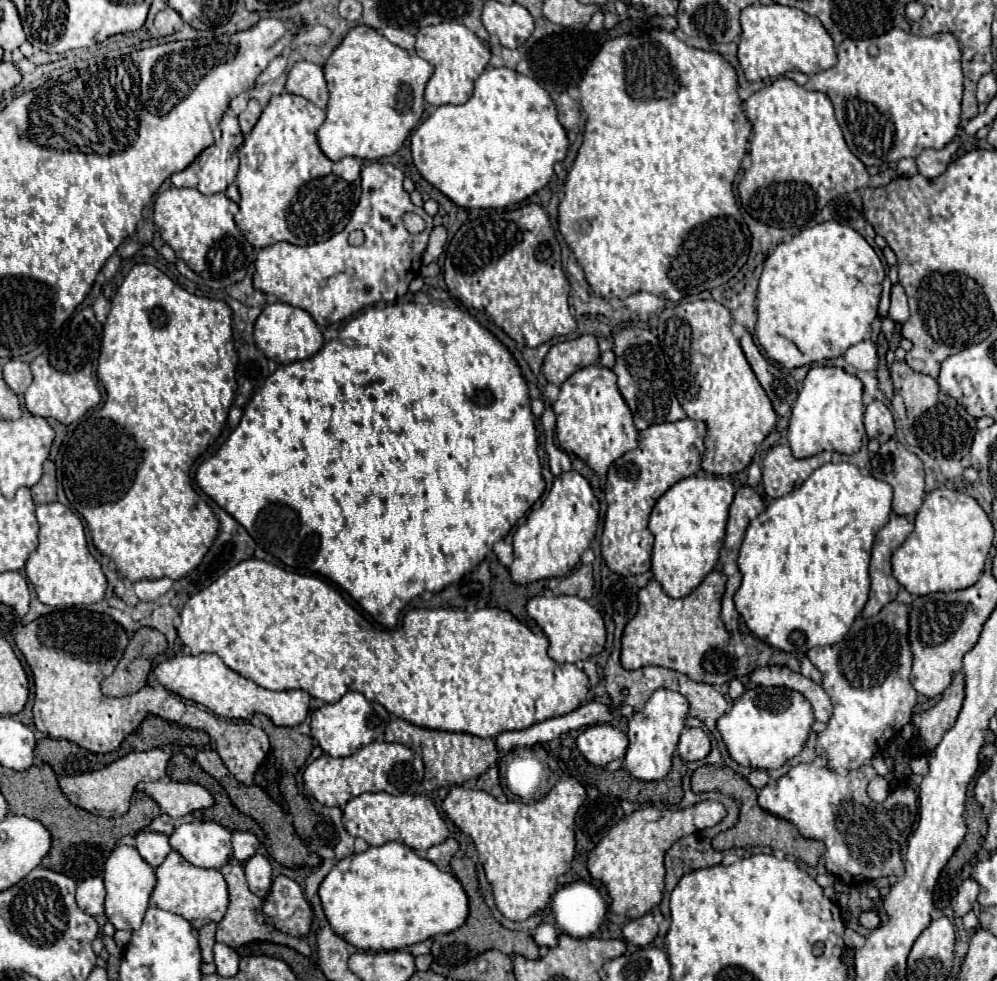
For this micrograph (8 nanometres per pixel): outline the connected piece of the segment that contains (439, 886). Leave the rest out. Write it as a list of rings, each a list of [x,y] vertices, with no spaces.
[[[385,843],[341,859],[319,885],[325,917],[341,939],[365,951],[393,951],[459,929],[467,919],[467,895],[453,873],[441,871],[411,847]]]

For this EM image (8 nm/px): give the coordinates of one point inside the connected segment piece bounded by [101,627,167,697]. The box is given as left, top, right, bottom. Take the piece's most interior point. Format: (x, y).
(130, 675)

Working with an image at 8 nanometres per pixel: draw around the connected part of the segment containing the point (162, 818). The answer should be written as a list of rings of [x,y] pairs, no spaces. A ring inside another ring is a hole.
[[[159,815],[157,819],[151,821],[151,825],[147,827],[147,831],[155,831],[155,833],[165,833],[171,835],[175,829],[175,821],[169,815]]]

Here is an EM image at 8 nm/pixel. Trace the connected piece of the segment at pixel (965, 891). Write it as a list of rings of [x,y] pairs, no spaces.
[[[975,879],[963,881],[963,885],[959,887],[959,893],[955,897],[955,907],[953,907],[955,915],[963,917],[965,913],[969,913],[977,895],[979,895],[979,883],[975,883]]]

